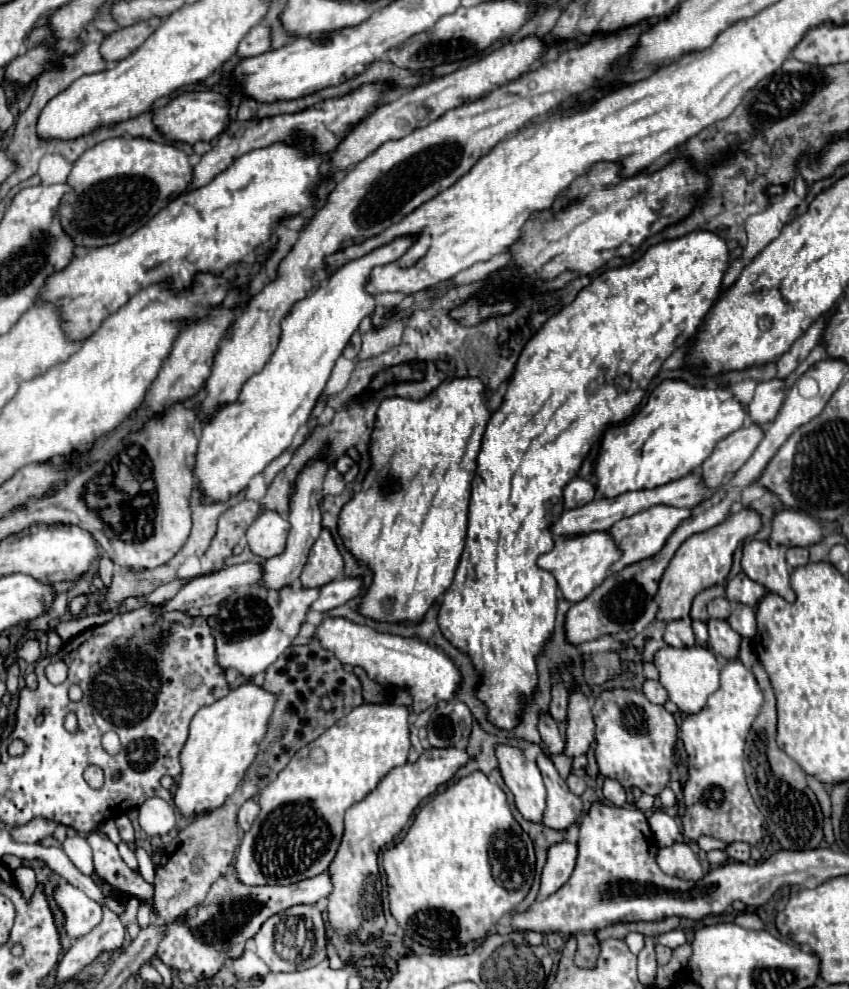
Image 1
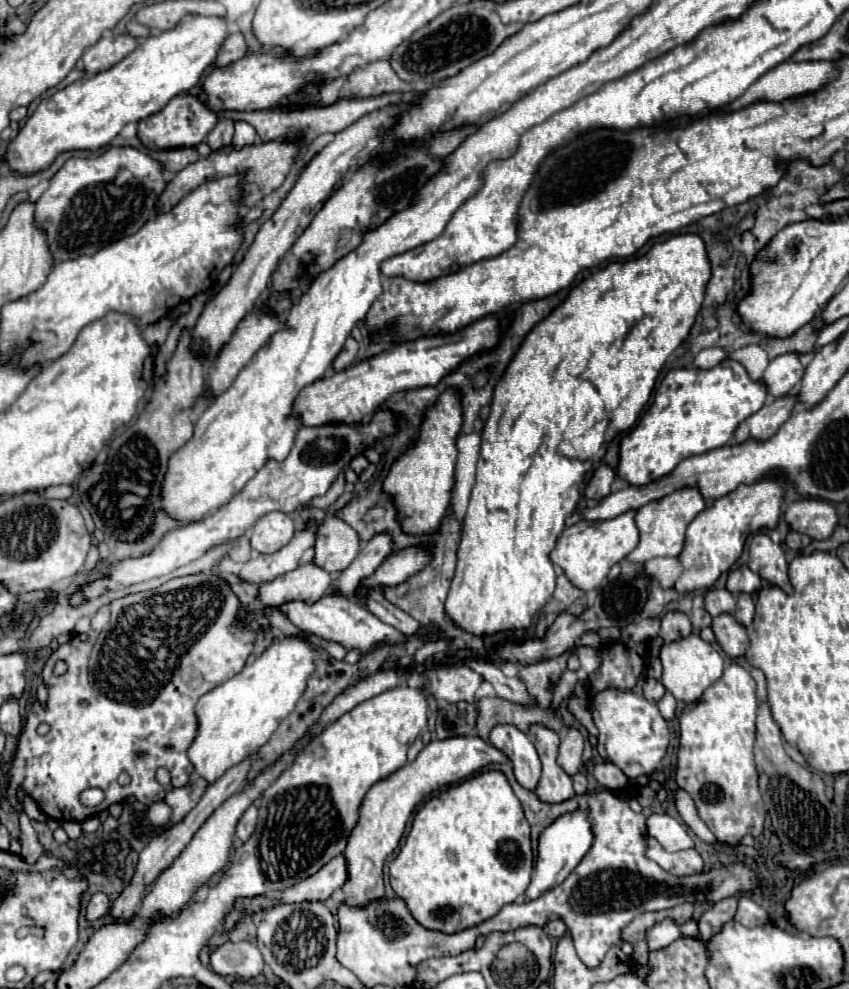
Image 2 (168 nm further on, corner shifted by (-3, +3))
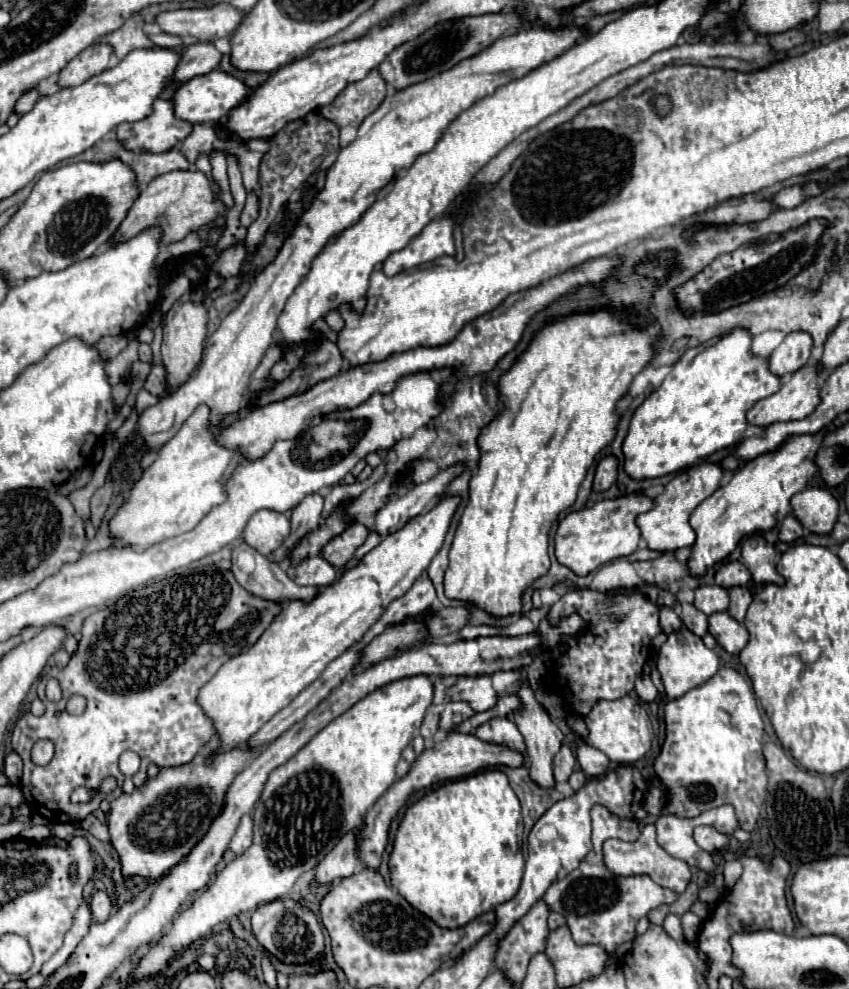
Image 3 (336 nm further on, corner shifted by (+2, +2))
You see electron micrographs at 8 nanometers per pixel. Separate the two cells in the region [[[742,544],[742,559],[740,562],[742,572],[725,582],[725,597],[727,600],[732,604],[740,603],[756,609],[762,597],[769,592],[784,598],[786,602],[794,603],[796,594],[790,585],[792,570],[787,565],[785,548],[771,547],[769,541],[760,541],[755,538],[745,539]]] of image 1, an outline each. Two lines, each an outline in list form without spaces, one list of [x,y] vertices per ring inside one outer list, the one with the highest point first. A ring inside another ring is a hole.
[[[755,538],[742,542],[741,567],[746,576],[764,586],[769,593],[794,603],[796,594],[790,585],[789,569],[785,558],[785,548],[771,547],[769,541]]]
[[[743,571],[725,582],[725,597],[732,604],[740,603],[756,609],[766,593],[764,586],[750,580]]]

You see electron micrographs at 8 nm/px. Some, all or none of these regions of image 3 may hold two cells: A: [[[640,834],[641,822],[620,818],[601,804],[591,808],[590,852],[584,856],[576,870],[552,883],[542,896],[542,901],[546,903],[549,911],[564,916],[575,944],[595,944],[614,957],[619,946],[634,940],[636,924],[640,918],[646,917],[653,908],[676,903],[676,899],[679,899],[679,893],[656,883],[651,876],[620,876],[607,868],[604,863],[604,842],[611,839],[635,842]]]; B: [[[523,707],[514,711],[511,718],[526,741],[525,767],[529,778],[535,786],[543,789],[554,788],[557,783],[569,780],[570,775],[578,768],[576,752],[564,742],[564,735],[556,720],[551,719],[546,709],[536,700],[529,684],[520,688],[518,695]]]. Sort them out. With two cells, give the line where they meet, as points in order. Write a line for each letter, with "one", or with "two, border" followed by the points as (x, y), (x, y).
A: one
B: two, border (564, 742), (552, 758), (552, 773), (557, 782)

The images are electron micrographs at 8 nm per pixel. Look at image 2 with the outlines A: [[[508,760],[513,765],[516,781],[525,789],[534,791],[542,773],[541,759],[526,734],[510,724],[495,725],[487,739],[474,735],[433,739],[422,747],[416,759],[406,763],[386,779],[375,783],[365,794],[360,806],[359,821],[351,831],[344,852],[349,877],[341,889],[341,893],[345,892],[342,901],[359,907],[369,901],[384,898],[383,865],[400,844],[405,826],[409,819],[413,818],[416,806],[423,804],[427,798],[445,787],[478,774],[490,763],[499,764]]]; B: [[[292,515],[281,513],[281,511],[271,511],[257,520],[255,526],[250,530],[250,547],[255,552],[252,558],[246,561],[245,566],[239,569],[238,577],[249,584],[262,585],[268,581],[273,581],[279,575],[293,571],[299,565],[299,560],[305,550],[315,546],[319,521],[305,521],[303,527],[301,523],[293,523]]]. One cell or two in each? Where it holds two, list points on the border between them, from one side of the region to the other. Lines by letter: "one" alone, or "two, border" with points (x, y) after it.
A: two, border (487, 738), (498, 748), (508, 759)
B: two, border (297, 524), (291, 538), (283, 546), (270, 553), (255, 553)

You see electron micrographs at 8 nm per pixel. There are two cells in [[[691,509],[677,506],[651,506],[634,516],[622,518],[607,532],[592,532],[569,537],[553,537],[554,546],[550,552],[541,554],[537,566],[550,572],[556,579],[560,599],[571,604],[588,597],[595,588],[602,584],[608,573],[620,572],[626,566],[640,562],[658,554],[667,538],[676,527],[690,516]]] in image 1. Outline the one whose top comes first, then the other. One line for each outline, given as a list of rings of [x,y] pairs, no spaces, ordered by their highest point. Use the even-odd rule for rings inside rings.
[[[660,504],[651,506],[651,508],[634,514],[634,516],[622,518],[622,520],[616,522],[607,532],[612,536],[614,543],[618,545],[621,555],[617,562],[614,562],[610,572],[620,572],[620,570],[626,568],[626,566],[630,566],[630,564],[640,562],[640,560],[645,560],[646,558],[650,558],[650,556],[654,556],[654,554],[658,554],[660,549],[663,548],[664,543],[666,543],[667,538],[670,537],[683,520],[686,520],[690,516],[690,513],[691,509],[689,508]]]
[[[592,532],[569,537],[554,536],[553,539],[552,550],[539,556],[537,566],[554,576],[560,599],[567,600],[571,604],[584,600],[595,588],[600,586],[610,573],[614,562],[617,562],[621,555],[618,545],[614,543],[609,532]]]

